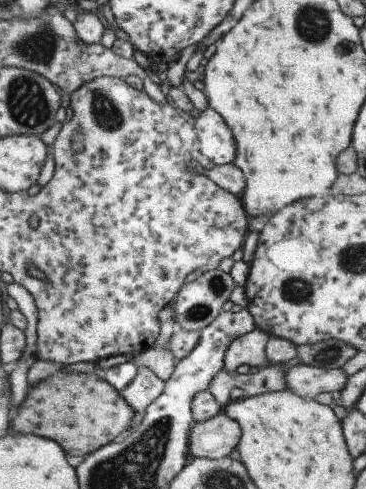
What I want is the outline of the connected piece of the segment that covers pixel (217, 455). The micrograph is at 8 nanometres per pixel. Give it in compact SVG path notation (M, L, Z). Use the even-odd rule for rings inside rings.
M217 413L204 423L192 423L188 429L190 458L222 459L237 447L239 425L225 413Z

